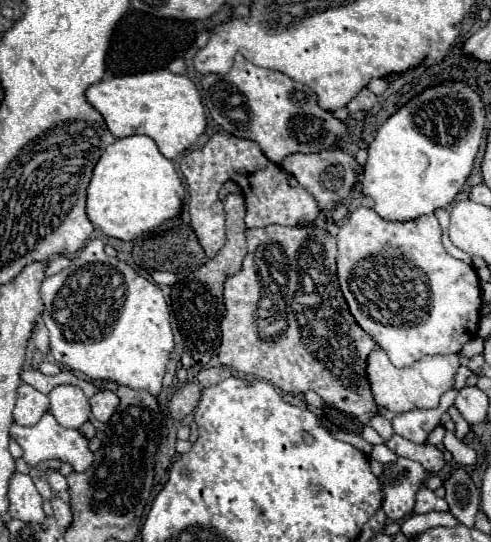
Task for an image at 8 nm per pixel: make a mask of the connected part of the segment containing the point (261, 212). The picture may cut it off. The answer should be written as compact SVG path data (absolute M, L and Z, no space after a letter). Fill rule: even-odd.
M214 133L202 149L194 149L180 159L180 169L190 193L190 223L206 257L214 257L226 241L225 212L218 196L226 181L236 181L242 187L246 199L246 223L250 229L268 225L304 225L312 223L320 213L316 199L300 185L290 187L284 171L270 169L260 173L260 149L258 143L250 139L240 139L230 133Z

